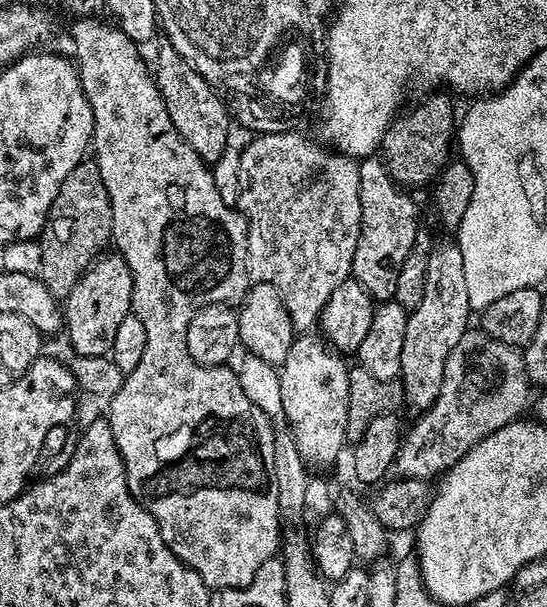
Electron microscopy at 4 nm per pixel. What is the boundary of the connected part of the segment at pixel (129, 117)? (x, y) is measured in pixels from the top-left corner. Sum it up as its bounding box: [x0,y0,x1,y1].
[72,17,282,591]

